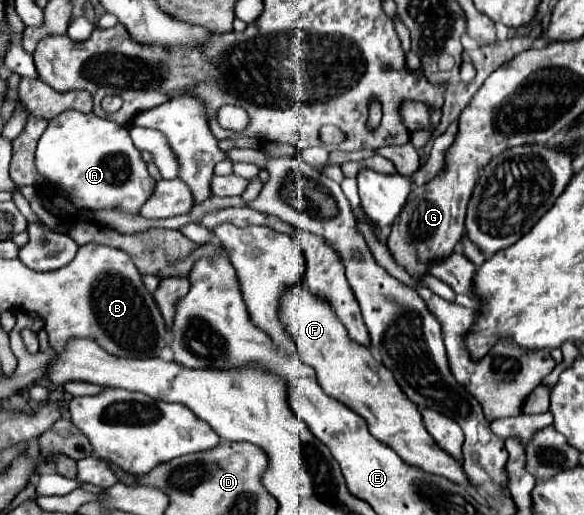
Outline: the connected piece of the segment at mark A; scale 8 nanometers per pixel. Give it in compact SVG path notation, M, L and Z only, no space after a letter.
M76 110L62 112L60 116L50 120L50 124L36 148L36 168L44 176L44 180L64 186L72 196L72 204L80 210L120 208L124 212L138 214L138 208L148 200L148 196L152 194L152 188L156 184L156 180L148 174L148 168L140 156L140 150L132 144L128 128L124 128L112 120L98 118L96 114L84 114L84 112L76 112Z

